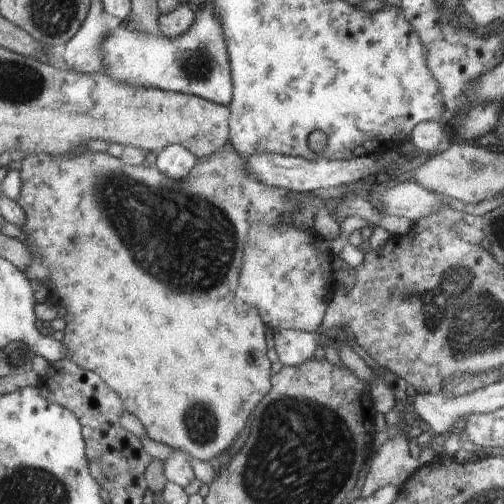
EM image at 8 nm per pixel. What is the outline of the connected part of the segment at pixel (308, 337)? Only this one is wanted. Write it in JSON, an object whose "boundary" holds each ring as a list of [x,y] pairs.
{"boundary":[[[282,328],[274,333],[274,348],[283,366],[298,366],[313,358],[318,336],[315,332]]]}

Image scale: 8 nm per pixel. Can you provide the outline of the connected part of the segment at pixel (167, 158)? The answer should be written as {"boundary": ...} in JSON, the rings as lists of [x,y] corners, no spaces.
{"boundary":[[[171,144],[157,153],[155,166],[164,176],[172,180],[182,180],[190,174],[197,162],[197,157],[190,150],[186,150],[184,146]]]}

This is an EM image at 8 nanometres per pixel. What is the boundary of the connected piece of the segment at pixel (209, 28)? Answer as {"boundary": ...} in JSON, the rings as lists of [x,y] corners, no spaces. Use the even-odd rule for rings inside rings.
{"boundary":[[[211,3],[199,6],[195,11],[194,24],[178,38],[138,32],[121,22],[114,26],[102,42],[106,64],[104,72],[110,74],[114,80],[136,88],[174,91],[228,106],[232,102],[234,86],[222,24]]]}

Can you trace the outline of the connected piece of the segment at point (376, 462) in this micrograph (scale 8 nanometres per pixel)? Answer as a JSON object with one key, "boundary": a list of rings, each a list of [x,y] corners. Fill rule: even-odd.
{"boundary":[[[404,434],[387,439],[371,458],[359,498],[368,498],[384,486],[401,487],[422,464],[410,454]]]}

